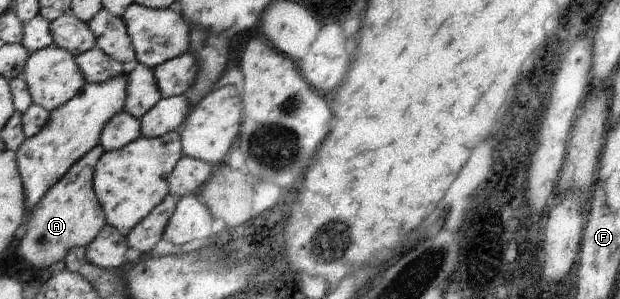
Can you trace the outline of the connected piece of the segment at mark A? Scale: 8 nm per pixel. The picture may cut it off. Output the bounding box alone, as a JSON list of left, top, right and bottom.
[18,145,106,270]

